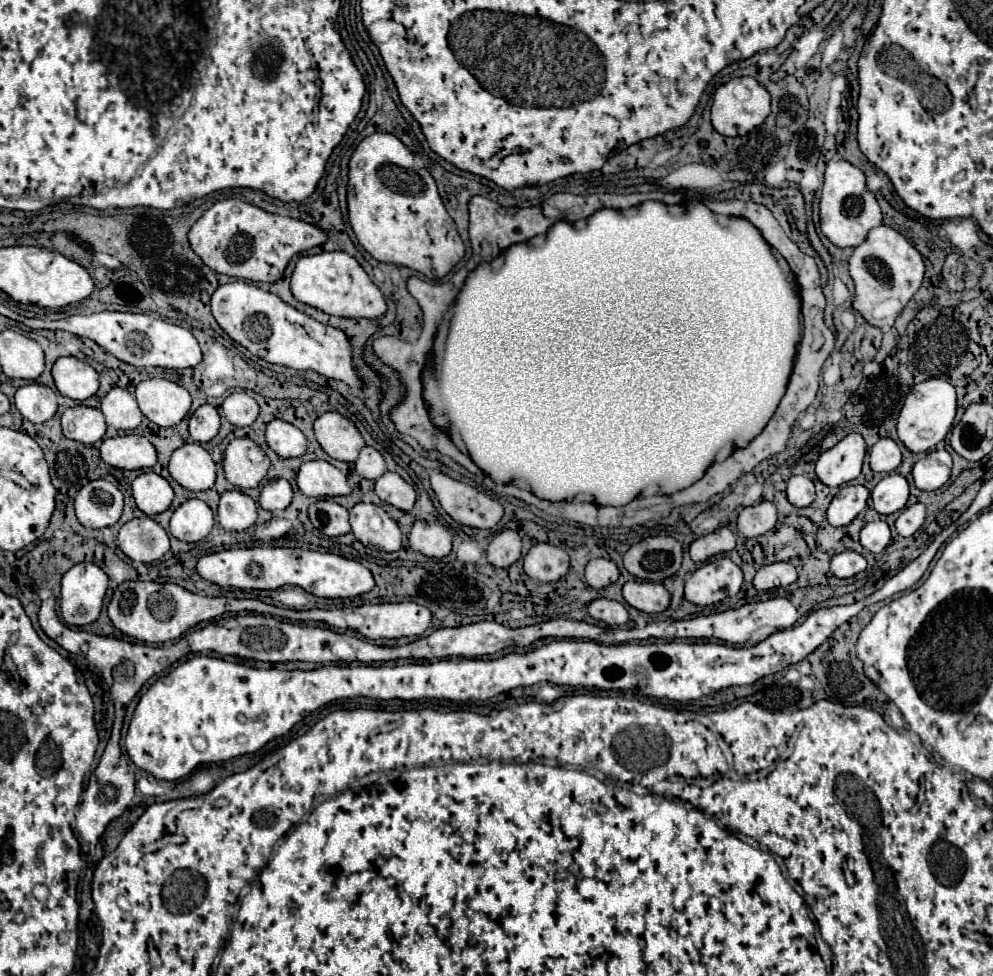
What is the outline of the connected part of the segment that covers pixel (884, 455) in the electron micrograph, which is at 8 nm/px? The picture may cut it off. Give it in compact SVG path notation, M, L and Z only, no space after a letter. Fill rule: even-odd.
M880 438L870 450L870 468L874 472L894 472L900 462L902 454L892 438Z

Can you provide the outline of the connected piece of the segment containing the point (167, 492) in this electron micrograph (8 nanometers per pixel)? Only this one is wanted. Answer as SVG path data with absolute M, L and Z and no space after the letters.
M144 472L136 476L132 482L132 496L136 500L136 506L146 516L164 512L174 498L172 486L168 484L168 480L164 480L156 472Z

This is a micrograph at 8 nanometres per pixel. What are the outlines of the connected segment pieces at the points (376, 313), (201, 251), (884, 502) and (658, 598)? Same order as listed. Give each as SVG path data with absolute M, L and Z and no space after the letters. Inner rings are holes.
M320 252L302 256L292 274L292 294L304 304L344 318L380 318L388 308L380 288L348 252Z
M222 200L206 210L188 234L192 250L206 266L218 274L252 282L276 282L292 256L320 246L328 240L326 232L314 224L266 212L242 200Z
M888 474L886 478L882 478L876 488L872 490L872 502L874 502L874 510L882 516L898 512L906 506L908 502L908 482L904 476L900 474Z
M626 582L622 590L624 590L624 600L632 608L648 614L664 612L670 604L670 592L656 582Z

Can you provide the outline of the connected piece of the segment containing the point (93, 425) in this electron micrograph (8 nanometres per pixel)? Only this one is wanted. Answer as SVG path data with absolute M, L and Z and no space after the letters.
M78 404L62 414L62 432L66 438L84 442L84 444L96 444L106 434L106 422L104 414L96 408Z

